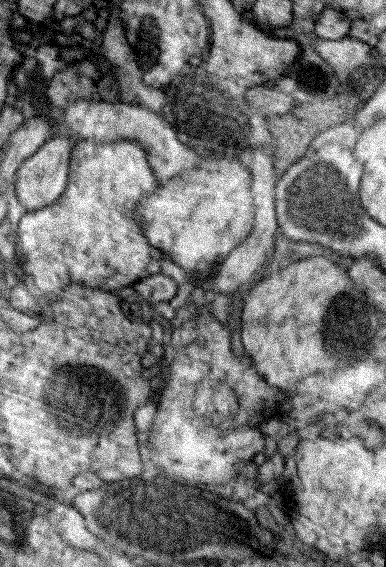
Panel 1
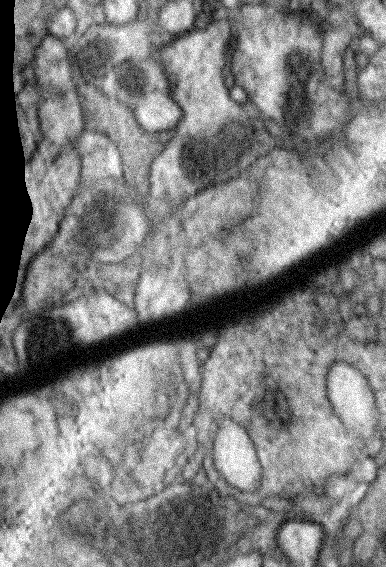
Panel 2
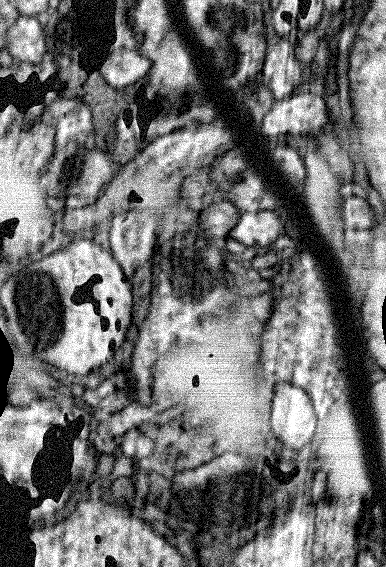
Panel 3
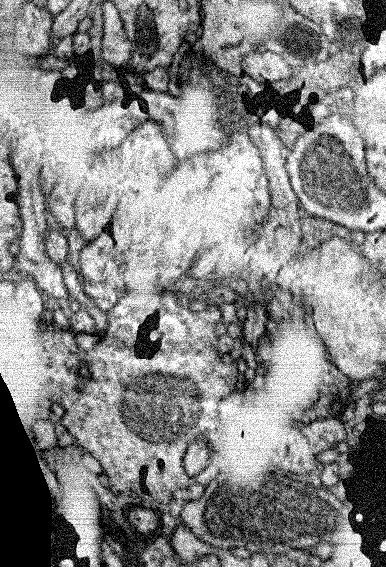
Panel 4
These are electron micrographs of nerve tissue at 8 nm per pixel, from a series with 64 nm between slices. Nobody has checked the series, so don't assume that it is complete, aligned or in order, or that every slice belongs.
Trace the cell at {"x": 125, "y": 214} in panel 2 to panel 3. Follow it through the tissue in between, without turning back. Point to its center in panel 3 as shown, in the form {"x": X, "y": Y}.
{"x": 71, "y": 173}

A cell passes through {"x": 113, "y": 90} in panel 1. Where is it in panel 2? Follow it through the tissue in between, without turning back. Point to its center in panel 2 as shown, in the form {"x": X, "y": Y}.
{"x": 341, "y": 161}

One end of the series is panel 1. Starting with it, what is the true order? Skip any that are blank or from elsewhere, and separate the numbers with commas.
1, 4, 2, 3

